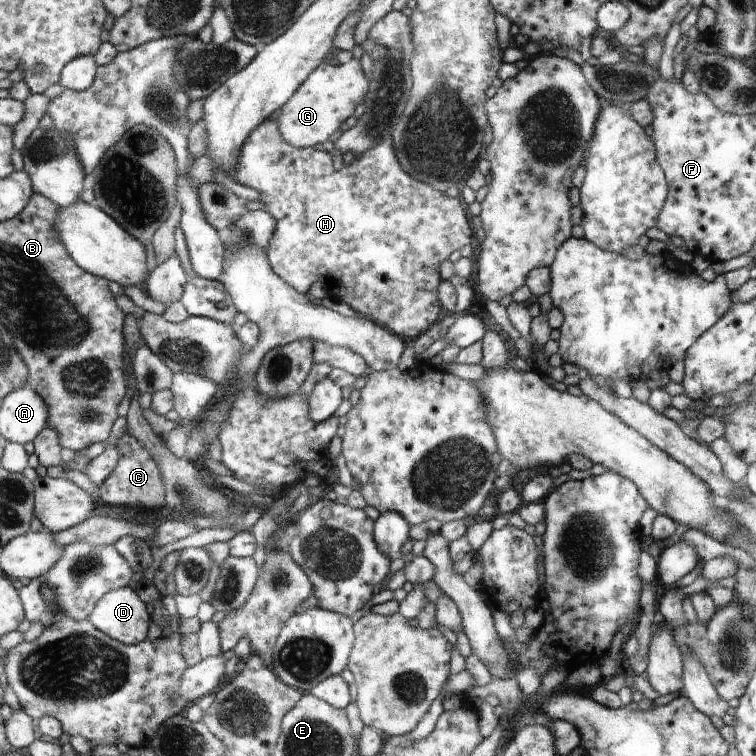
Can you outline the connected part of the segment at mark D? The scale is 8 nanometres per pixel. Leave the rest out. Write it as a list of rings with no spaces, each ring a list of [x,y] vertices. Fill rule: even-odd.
[[[128,586],[103,596],[92,611],[90,621],[100,632],[125,645],[142,642],[150,628],[144,600]]]

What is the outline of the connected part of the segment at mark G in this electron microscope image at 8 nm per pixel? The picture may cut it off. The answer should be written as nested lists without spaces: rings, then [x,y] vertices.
[[[358,53],[346,63],[320,64],[299,90],[284,104],[277,121],[280,134],[294,148],[310,148],[321,144],[352,116],[356,106],[364,102],[370,88],[368,77],[362,70]]]

